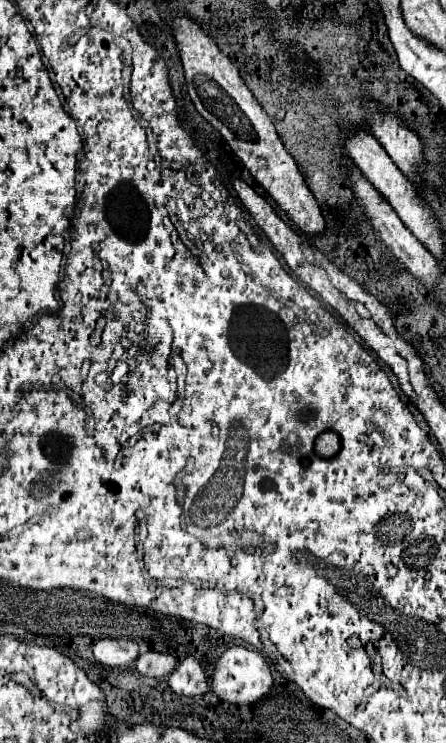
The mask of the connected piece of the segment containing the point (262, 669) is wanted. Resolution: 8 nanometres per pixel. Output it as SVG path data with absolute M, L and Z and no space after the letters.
M235 645L235 647L229 647L215 661L215 669L213 669L213 677L211 677L211 691L227 703L253 705L269 693L271 685L273 685L273 675L271 675L269 663L267 663L265 655L257 649L251 649L245 645Z

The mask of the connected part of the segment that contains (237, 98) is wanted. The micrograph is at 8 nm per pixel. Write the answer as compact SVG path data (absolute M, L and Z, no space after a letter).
M179 15L173 23L177 49L181 53L181 61L185 67L185 79L189 97L195 109L207 119L231 145L235 155L243 161L243 165L251 171L257 183L273 197L273 201L289 215L289 219L307 235L321 235L325 231L325 219L321 209L309 191L303 175L293 161L293 157L285 151L271 119L265 115L263 107L251 95L247 85L243 83L239 69L235 63L225 57L219 47L209 39L205 31L199 29L197 23L189 21L187 17Z

